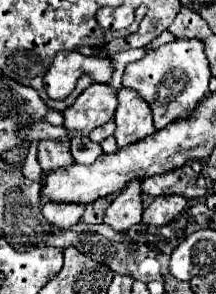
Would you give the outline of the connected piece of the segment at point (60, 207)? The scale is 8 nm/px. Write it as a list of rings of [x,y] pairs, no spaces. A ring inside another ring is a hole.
[[[48,201],[42,207],[44,217],[48,219],[48,223],[68,229],[72,225],[76,225],[82,219],[84,213],[84,205],[80,203],[56,203],[56,201]]]

